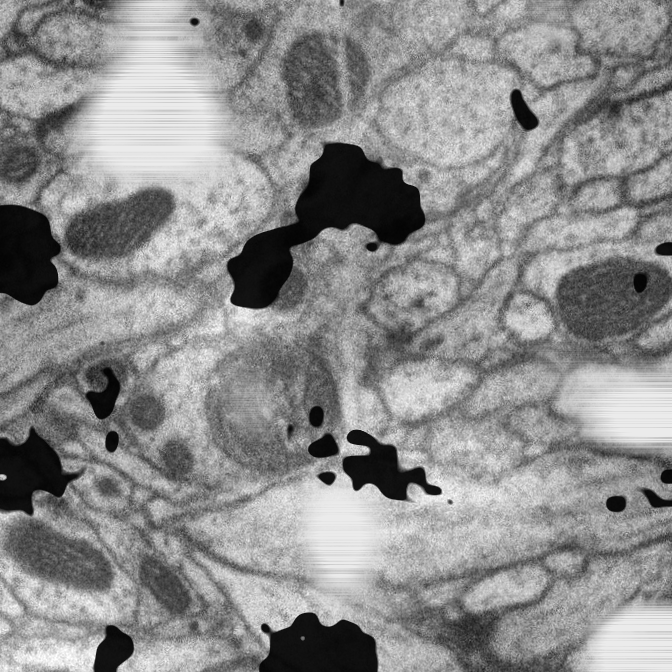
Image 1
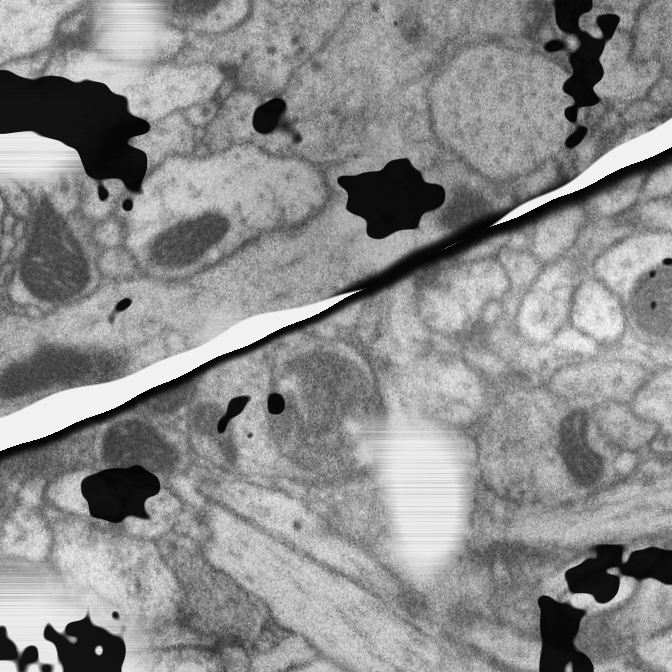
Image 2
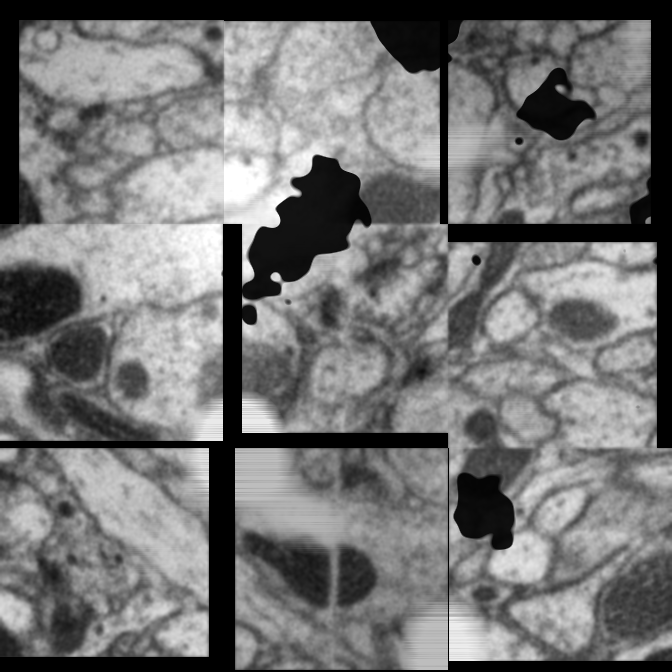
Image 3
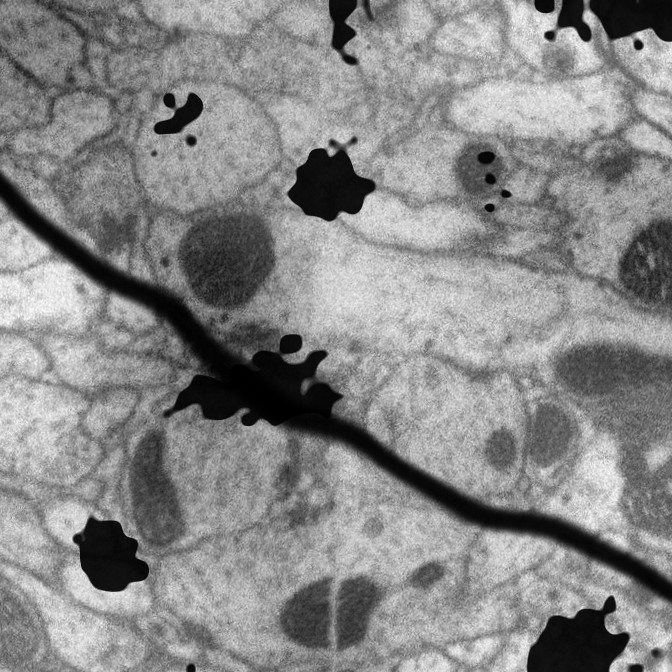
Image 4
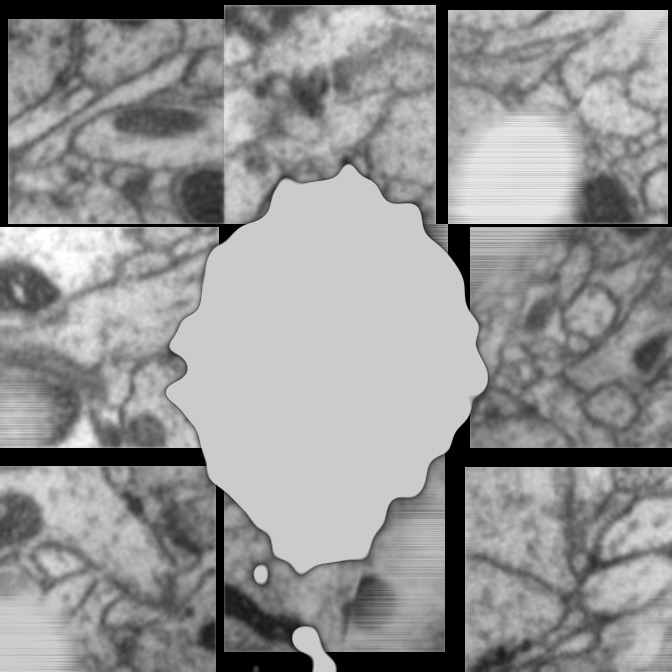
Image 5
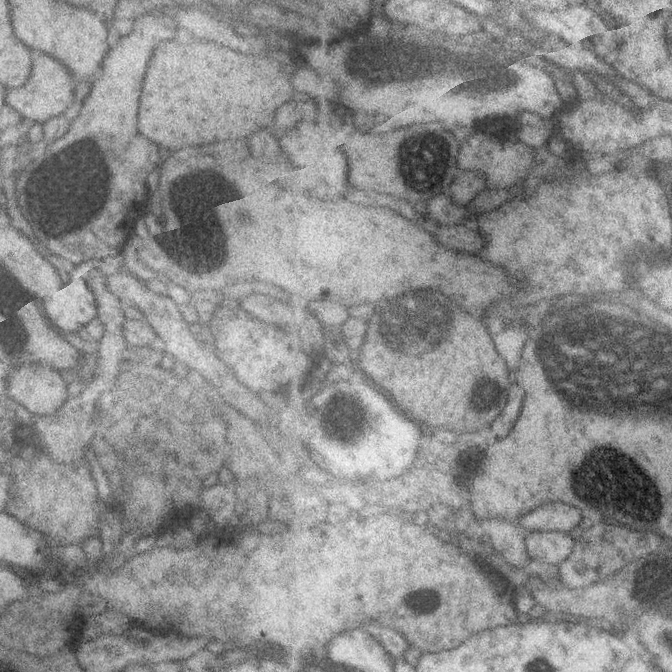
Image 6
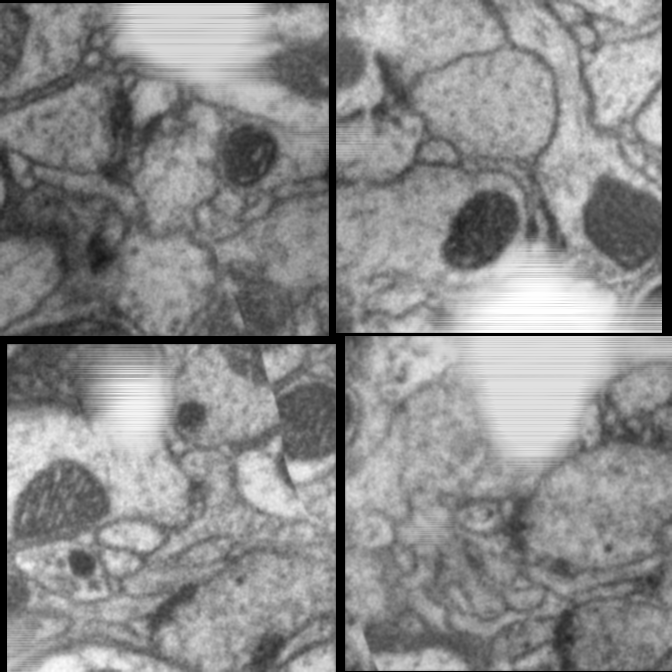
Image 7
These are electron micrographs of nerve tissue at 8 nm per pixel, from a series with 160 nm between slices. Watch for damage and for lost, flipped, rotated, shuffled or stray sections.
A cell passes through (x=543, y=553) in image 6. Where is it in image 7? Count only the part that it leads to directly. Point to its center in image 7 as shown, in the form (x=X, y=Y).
(x=119, y=563)

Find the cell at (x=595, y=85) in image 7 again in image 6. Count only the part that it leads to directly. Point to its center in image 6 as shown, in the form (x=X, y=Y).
(x=76, y=38)

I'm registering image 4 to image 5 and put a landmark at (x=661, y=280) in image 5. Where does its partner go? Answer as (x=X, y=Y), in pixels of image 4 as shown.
(x=48, y=267)

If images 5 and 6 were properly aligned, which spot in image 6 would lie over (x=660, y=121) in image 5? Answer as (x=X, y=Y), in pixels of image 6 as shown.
(x=10, y=94)

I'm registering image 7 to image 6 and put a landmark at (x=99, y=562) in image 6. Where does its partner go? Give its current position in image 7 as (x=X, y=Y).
(x=555, y=567)

